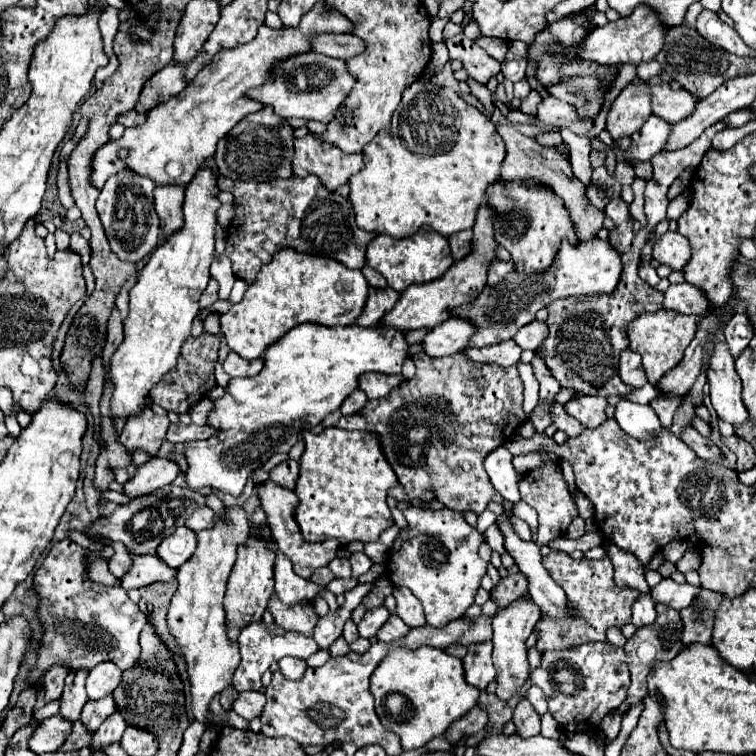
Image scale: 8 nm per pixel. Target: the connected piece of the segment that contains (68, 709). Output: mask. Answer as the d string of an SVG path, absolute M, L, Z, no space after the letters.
M76 671L76 679L72 683L72 687L66 687L62 693L62 705L60 705L60 715L64 719L70 721L78 721L80 719L80 711L84 707L84 703L88 701L86 695L86 675L90 671Z

